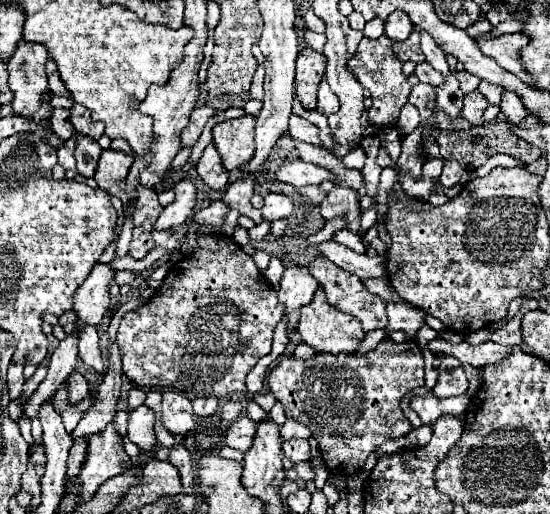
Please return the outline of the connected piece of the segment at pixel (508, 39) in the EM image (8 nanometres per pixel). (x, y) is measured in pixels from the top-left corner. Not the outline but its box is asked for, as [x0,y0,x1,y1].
[475,32,533,86]

